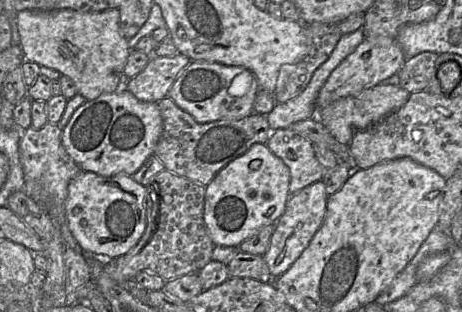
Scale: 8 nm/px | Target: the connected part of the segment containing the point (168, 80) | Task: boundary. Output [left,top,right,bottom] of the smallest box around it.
[125,52,190,103]

